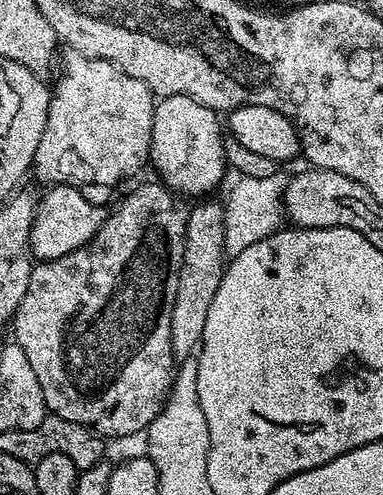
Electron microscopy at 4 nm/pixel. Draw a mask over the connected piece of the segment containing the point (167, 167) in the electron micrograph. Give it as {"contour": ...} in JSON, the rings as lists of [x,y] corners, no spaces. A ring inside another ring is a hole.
{"contour":[[[166,96],[154,105],[152,121],[152,153],[150,166],[157,170],[159,181],[173,194],[208,196],[224,178],[225,131],[217,111],[198,104],[190,96]]]}

